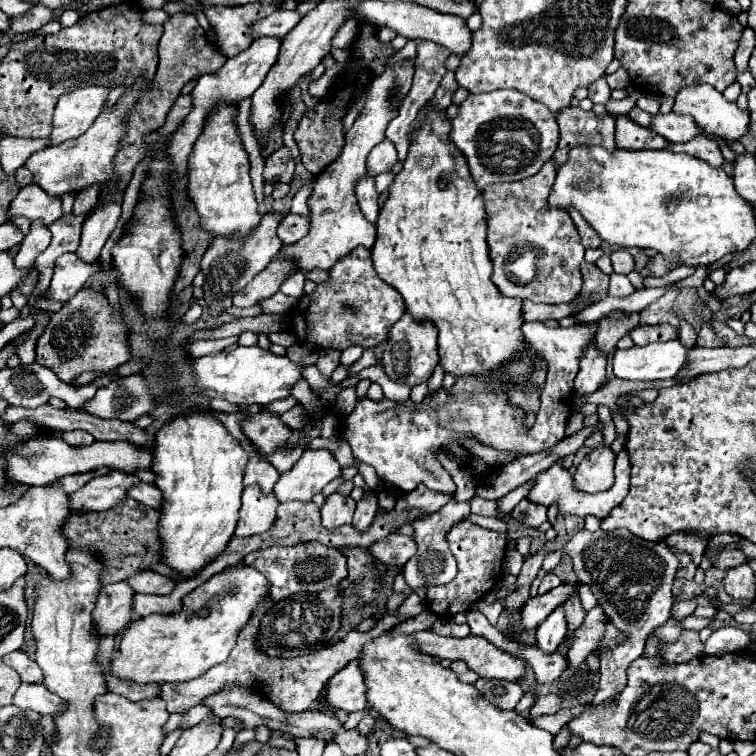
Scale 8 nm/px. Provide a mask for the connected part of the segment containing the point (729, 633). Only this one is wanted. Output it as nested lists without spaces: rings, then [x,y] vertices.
[[[727,626],[727,628],[719,628],[711,634],[711,638],[705,642],[705,654],[723,656],[729,652],[739,652],[751,644],[753,644],[753,640],[751,640],[749,632]]]

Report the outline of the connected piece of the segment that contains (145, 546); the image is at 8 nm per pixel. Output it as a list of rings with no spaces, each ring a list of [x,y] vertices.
[[[127,498],[117,508],[107,512],[83,512],[71,514],[65,522],[65,534],[71,546],[91,548],[99,552],[105,562],[105,572],[101,574],[103,584],[113,584],[131,578],[135,572],[149,570],[151,564],[161,562],[161,538],[159,538],[159,522],[161,512],[155,508],[147,508],[133,498]]]

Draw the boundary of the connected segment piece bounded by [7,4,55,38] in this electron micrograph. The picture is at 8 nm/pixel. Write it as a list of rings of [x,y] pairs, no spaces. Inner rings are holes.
[[[37,4],[29,12],[25,12],[23,16],[11,18],[11,28],[7,34],[13,38],[15,34],[21,34],[21,32],[39,30],[43,24],[49,24],[51,20],[55,20],[55,10],[51,10],[43,4]]]

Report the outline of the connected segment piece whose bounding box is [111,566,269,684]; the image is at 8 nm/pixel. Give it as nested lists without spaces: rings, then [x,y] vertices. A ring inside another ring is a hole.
[[[251,566],[239,570],[229,568],[215,574],[183,598],[183,610],[179,614],[151,614],[131,622],[123,632],[117,658],[111,660],[111,674],[137,684],[183,682],[201,676],[211,666],[227,660],[235,646],[239,628],[249,620],[253,608],[267,592],[265,576]],[[203,606],[209,608],[209,616],[197,618],[193,612]]]

